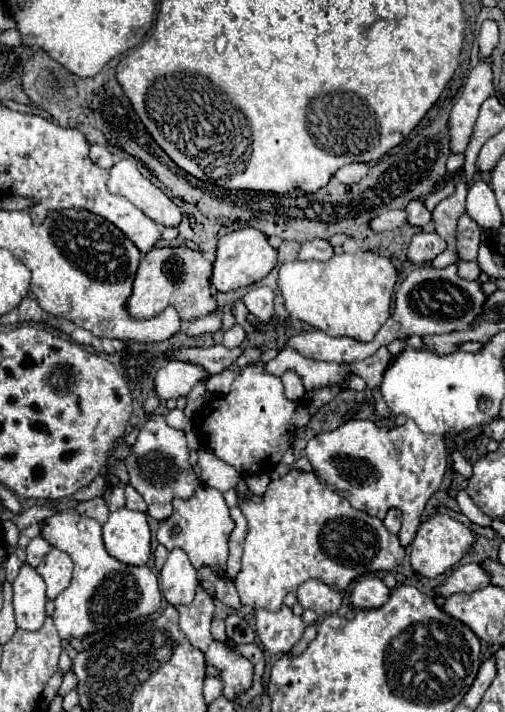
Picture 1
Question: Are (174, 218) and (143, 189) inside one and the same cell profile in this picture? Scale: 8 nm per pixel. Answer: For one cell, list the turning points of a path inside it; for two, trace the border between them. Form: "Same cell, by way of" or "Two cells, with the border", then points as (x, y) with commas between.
Same cell, by way of (159, 205)

